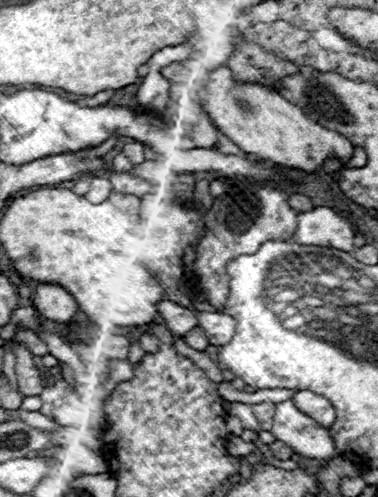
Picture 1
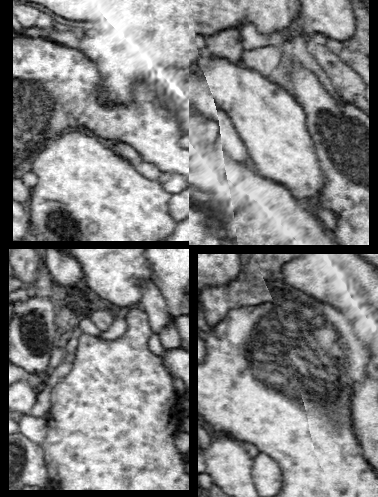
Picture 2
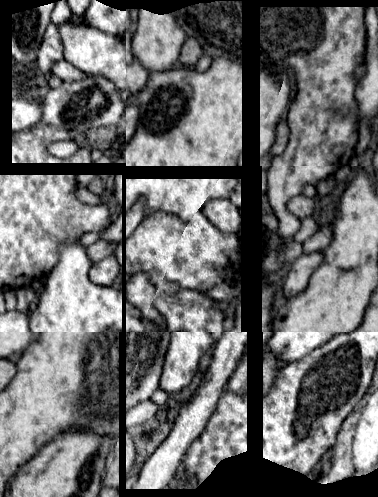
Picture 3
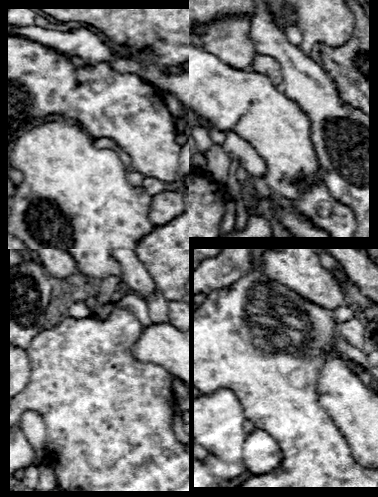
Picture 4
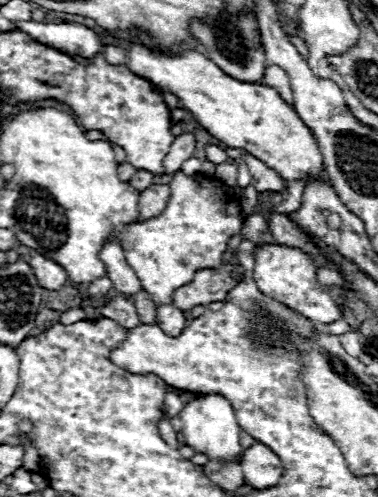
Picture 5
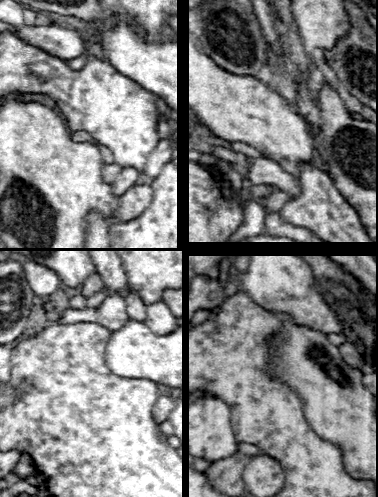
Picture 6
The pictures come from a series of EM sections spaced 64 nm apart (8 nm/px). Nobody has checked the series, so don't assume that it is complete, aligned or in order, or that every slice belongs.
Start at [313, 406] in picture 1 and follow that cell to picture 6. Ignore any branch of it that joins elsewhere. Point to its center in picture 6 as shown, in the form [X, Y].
[265, 478]

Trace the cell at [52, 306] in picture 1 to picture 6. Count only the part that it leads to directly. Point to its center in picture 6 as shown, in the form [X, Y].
[44, 281]

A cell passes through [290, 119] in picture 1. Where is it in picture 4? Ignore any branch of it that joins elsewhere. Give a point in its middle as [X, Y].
[232, 100]

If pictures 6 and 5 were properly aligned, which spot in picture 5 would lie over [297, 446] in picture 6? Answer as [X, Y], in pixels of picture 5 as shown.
[299, 439]

